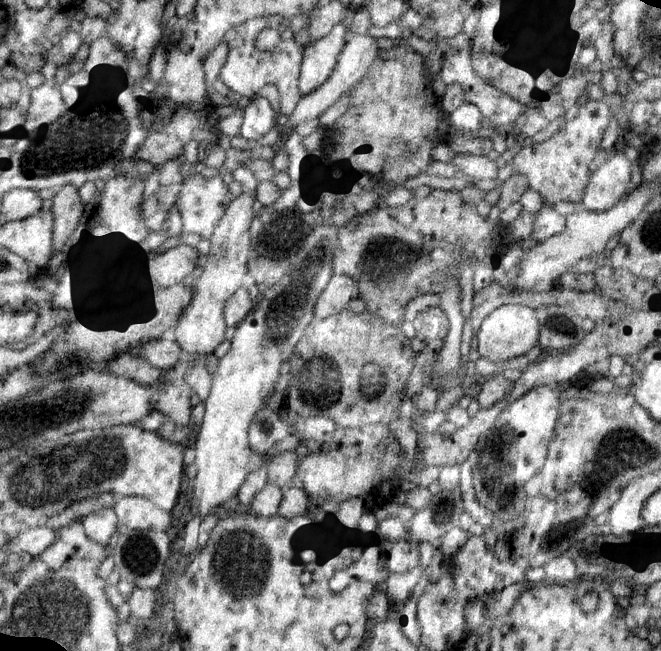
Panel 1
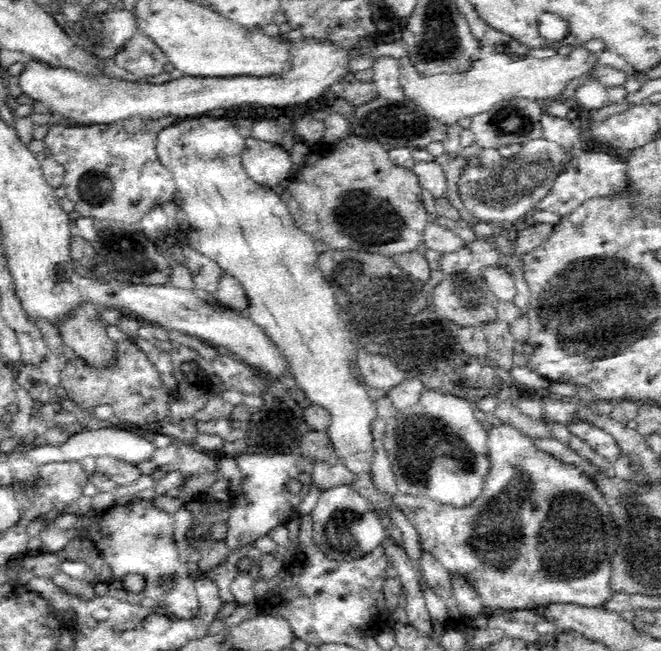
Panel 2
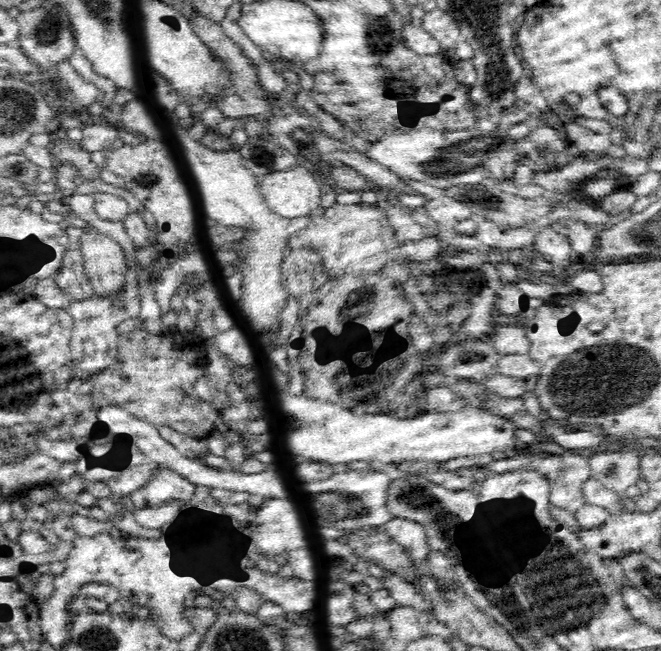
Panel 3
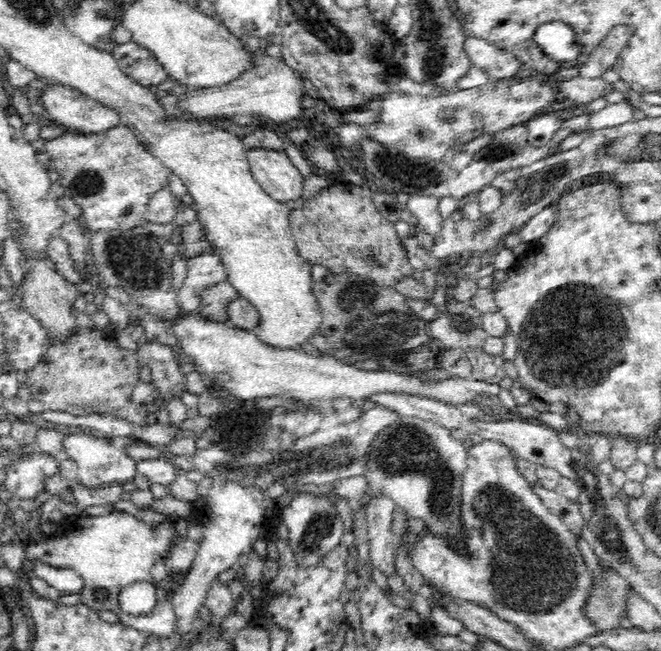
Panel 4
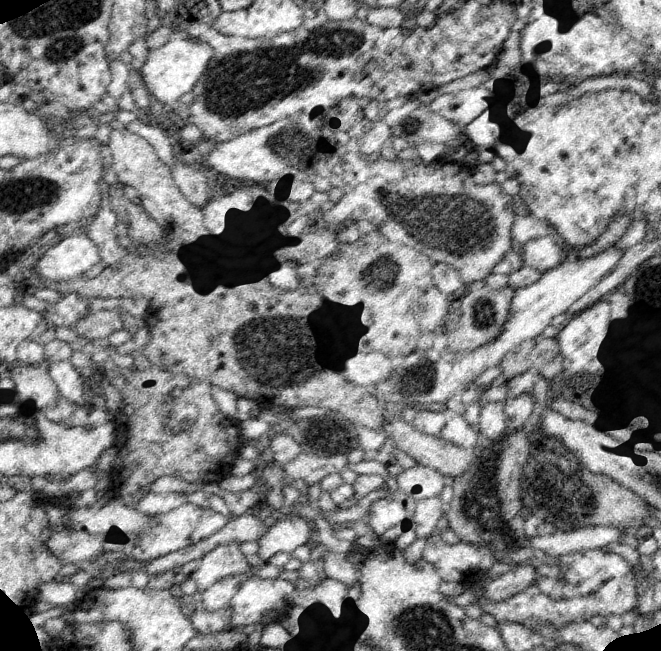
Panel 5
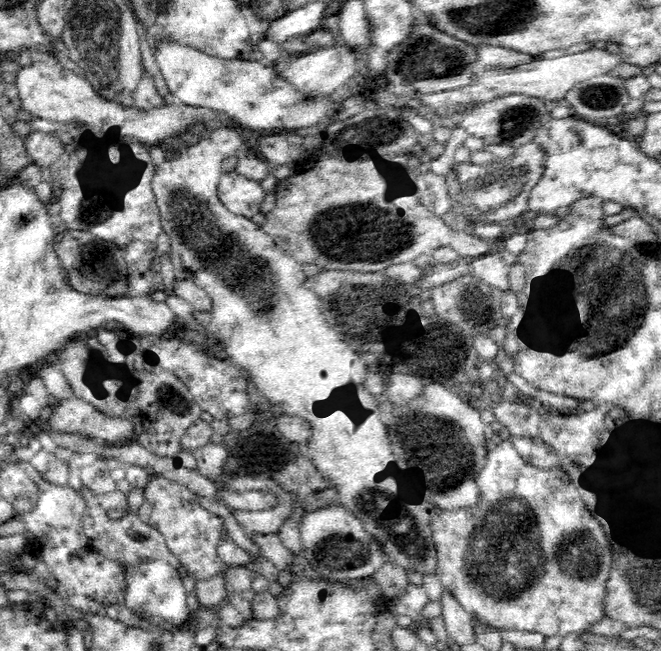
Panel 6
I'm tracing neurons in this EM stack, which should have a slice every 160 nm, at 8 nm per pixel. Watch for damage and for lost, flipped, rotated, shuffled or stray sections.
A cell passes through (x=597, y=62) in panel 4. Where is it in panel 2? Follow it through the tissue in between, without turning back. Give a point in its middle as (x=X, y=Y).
(x=448, y=97)

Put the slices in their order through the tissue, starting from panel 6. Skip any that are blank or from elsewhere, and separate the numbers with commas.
6, 2, 4, 3, 1, 5

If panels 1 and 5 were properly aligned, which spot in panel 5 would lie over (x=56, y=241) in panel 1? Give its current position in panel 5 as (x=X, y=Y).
(x=505, y=589)

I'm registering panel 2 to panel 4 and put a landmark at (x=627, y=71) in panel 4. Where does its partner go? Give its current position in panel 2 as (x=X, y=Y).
(x=620, y=54)

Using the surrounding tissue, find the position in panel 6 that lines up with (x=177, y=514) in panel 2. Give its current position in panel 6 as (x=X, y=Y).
(x=165, y=530)

